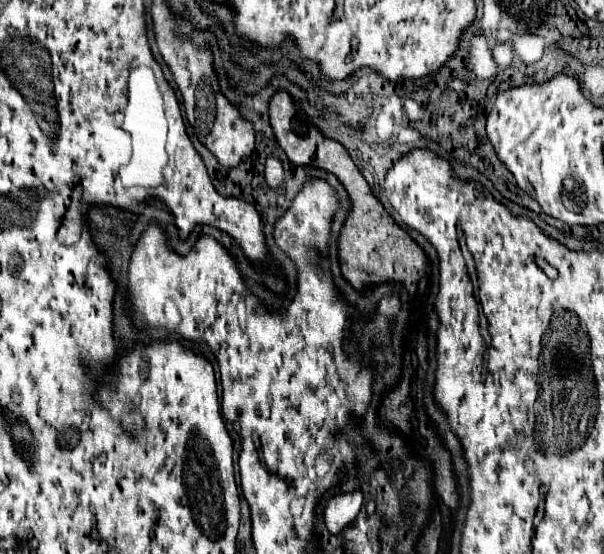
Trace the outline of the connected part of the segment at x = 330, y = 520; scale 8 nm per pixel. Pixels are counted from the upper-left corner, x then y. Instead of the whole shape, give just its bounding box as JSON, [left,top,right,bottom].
[323,490,363,534]

